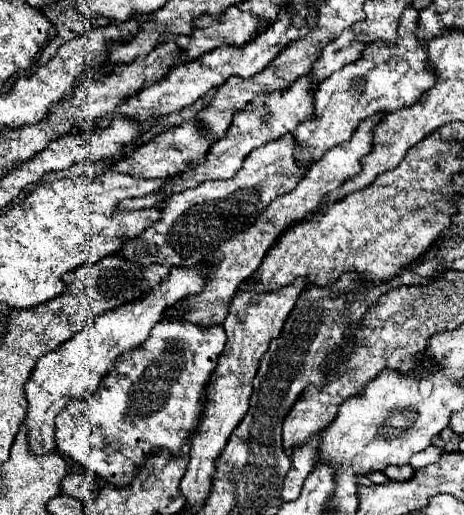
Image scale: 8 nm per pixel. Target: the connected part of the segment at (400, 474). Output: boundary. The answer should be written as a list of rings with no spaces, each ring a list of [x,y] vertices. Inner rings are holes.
[[[390,465],[384,475],[388,475],[392,481],[408,481],[412,479],[414,475],[414,469],[410,465],[404,465],[404,467],[398,467],[398,465]]]

